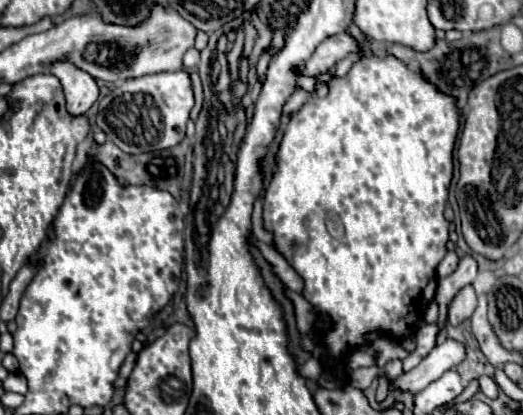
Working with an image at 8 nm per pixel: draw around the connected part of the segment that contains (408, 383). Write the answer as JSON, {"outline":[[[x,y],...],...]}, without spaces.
{"outline":[[[445,339],[443,343],[435,345],[433,351],[409,373],[401,373],[393,385],[411,391],[413,395],[425,389],[431,381],[439,379],[445,371],[455,369],[465,359],[465,345],[455,339]]]}

